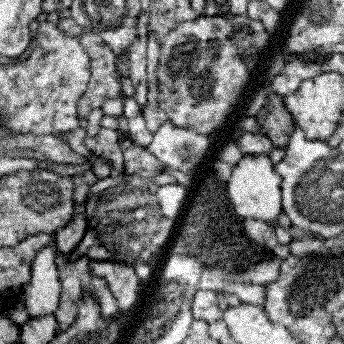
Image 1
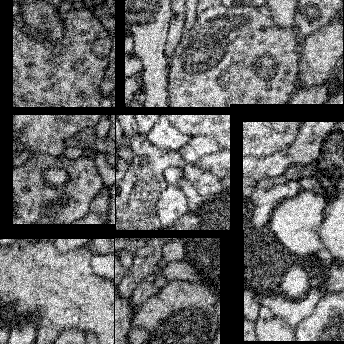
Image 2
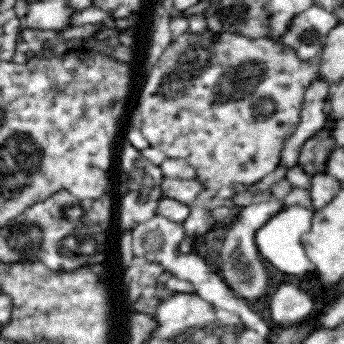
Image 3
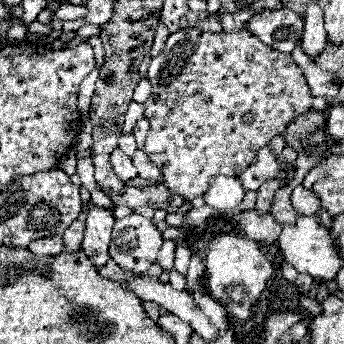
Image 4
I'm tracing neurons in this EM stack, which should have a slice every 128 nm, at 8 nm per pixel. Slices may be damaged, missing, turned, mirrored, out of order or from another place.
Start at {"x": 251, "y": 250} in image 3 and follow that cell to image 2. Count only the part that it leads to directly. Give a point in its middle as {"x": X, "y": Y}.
{"x": 266, "y": 200}

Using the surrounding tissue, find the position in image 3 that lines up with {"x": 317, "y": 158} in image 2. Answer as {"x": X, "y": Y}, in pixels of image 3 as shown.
{"x": 304, "y": 167}

